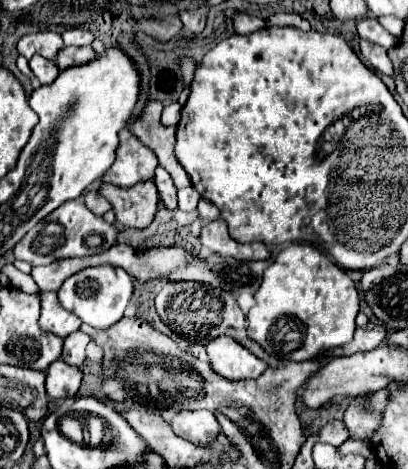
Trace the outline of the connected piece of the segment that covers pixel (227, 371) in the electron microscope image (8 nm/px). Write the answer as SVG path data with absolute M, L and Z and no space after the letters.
M216 337L206 349L212 369L226 379L254 379L268 369L266 361L254 357L232 337Z

